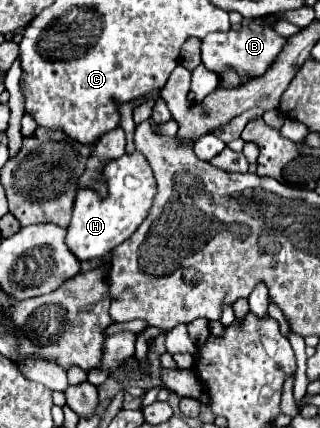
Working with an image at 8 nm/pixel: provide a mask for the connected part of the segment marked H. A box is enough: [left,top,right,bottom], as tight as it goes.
[66,152,156,262]

